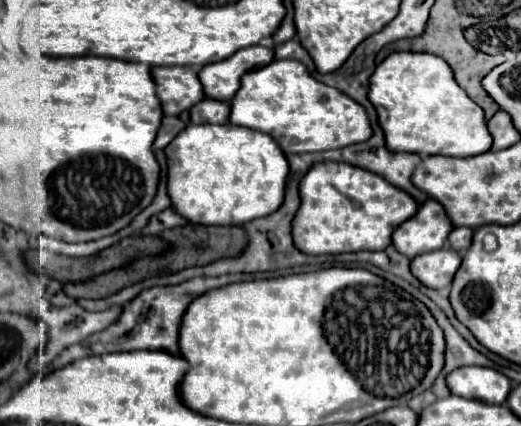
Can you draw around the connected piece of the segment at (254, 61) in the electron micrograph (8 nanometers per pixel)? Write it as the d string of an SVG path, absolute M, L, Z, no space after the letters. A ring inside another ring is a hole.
M256 44L232 54L232 58L226 58L224 62L208 64L200 72L204 94L216 100L230 102L240 88L240 78L246 72L264 68L272 60L274 60L274 48L264 48Z

